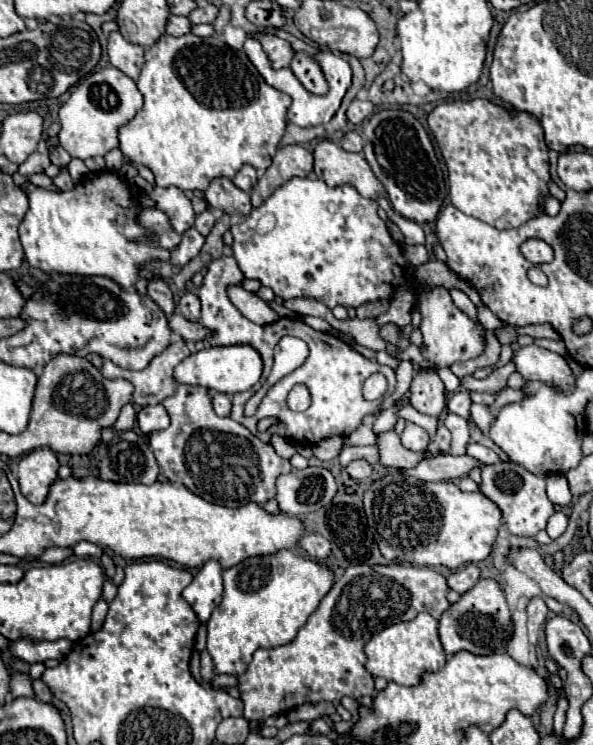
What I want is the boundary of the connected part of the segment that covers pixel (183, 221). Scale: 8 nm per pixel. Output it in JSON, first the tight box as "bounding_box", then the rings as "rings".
{"bounding_box":[149,187,195,235],"rings":[[[155,187],[149,193],[149,199],[155,201],[155,205],[149,209],[163,211],[169,219],[171,229],[177,231],[179,235],[183,235],[193,225],[195,213],[193,213],[191,201],[187,199],[187,195],[181,189],[177,189],[177,187],[169,187],[169,189]]]}

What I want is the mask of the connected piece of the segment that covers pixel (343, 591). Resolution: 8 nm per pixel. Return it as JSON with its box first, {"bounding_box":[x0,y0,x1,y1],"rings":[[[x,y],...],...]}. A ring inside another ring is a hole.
{"bounding_box":[239,565,449,721],"rings":[[[353,565],[345,571],[341,579],[337,579],[331,587],[331,591],[323,597],[319,603],[317,611],[309,617],[309,621],[299,629],[297,637],[289,645],[281,645],[275,649],[257,649],[253,655],[253,661],[249,663],[247,671],[239,677],[239,693],[241,701],[245,705],[243,717],[247,721],[265,721],[271,715],[277,713],[287,713],[289,709],[295,709],[305,703],[319,703],[319,701],[341,701],[341,697],[349,695],[353,699],[373,695],[373,677],[365,669],[365,645],[369,639],[383,631],[389,625],[401,623],[401,621],[411,621],[419,613],[429,613],[431,617],[439,619],[443,611],[449,609],[447,601],[449,585],[447,579],[429,569],[429,567],[415,567],[415,565]]]}

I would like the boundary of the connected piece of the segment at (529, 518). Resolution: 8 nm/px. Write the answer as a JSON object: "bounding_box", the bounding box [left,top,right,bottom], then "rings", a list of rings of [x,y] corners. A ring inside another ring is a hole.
{"bounding_box":[479,461,555,537],"rings":[[[499,461],[495,465],[485,465],[483,471],[481,471],[481,485],[479,487],[481,487],[483,495],[489,497],[503,511],[503,519],[505,519],[505,523],[507,523],[507,527],[513,535],[519,535],[519,537],[537,535],[541,529],[545,529],[547,519],[555,513],[554,504],[549,501],[549,497],[545,493],[545,479],[539,477],[539,475],[533,475],[527,469],[523,469],[519,463]],[[511,471],[515,471],[521,477],[521,481],[515,489],[507,489],[503,485],[503,479],[497,479],[497,475],[511,473]]]}

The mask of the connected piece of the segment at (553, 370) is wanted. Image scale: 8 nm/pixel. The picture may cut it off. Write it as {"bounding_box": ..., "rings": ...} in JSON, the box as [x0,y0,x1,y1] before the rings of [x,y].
{"bounding_box":[511,345,575,393],"rings":[[[527,345],[527,347],[519,347],[513,353],[511,359],[517,367],[517,371],[527,379],[527,381],[543,381],[547,385],[555,385],[559,389],[563,389],[565,393],[573,391],[575,385],[575,377],[565,361],[565,357],[551,353],[543,347]]]}

